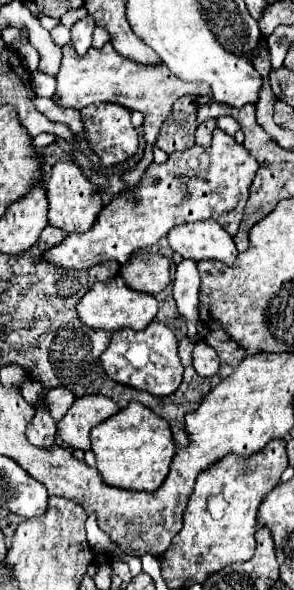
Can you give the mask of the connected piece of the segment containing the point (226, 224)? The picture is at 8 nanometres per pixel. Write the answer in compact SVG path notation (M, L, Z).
M215 128L211 148L193 146L183 152L173 152L165 164L153 162L133 194L123 190L101 210L89 232L69 234L65 242L45 252L45 260L73 270L91 268L105 260L117 260L123 266L133 252L153 246L167 236L171 228L199 220L215 220L229 232L229 236L235 236L257 168L257 160L237 144L235 138Z

